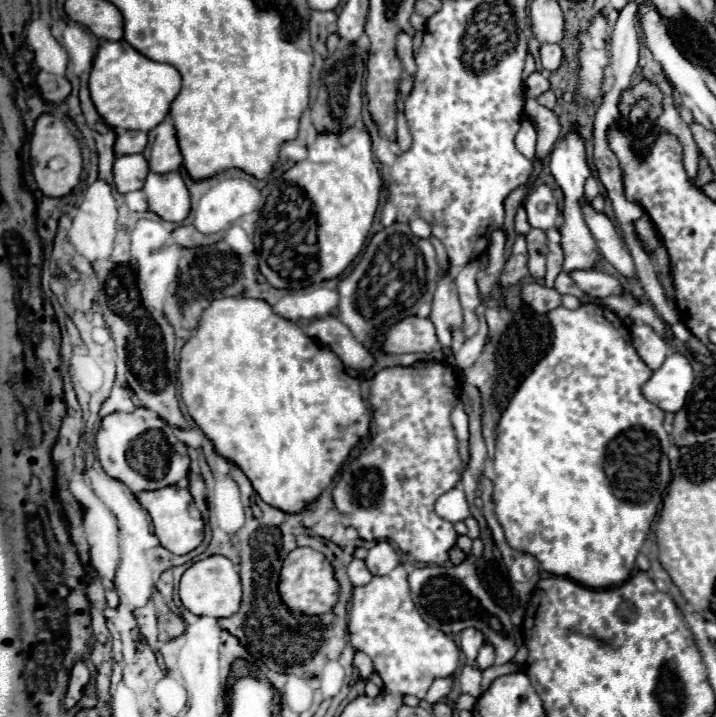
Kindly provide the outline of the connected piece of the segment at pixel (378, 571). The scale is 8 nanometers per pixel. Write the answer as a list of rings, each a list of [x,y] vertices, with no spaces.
[[[378,542],[374,548],[368,550],[364,562],[374,576],[384,576],[398,566],[398,554],[388,542]]]

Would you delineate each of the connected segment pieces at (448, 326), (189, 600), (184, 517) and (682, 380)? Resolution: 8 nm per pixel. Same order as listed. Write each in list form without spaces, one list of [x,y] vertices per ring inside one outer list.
[[[444,274],[438,280],[430,320],[436,326],[436,336],[440,340],[440,346],[450,348],[452,346],[452,330],[462,326],[462,308],[460,308],[456,286],[454,286],[450,274]]]
[[[208,556],[204,560],[198,560],[192,564],[180,580],[178,594],[182,604],[198,616],[214,616],[214,618],[226,618],[238,612],[240,608],[240,598],[242,598],[242,584],[240,584],[240,574],[236,566],[226,558],[226,556]]]
[[[166,486],[154,492],[140,492],[138,502],[148,510],[154,524],[154,534],[158,536],[160,544],[172,554],[188,554],[194,548],[198,548],[200,542],[204,540],[204,520],[188,488]]]
[[[672,352],[642,386],[642,394],[648,402],[660,406],[664,412],[678,412],[686,402],[692,382],[694,370],[690,360],[680,352]]]

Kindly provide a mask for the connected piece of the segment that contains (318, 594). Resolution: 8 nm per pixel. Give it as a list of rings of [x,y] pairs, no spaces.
[[[298,548],[292,554],[288,554],[280,574],[278,590],[282,594],[282,600],[288,604],[292,612],[324,614],[332,610],[332,606],[338,600],[338,582],[334,578],[334,570],[326,560],[326,556],[312,548]]]

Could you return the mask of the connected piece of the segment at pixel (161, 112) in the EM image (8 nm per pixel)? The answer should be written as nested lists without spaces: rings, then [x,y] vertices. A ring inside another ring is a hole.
[[[126,40],[120,42],[102,42],[90,72],[90,96],[104,118],[112,128],[126,130],[152,130],[156,128],[170,112],[170,104],[180,92],[180,72],[162,62],[154,62],[134,50]]]

